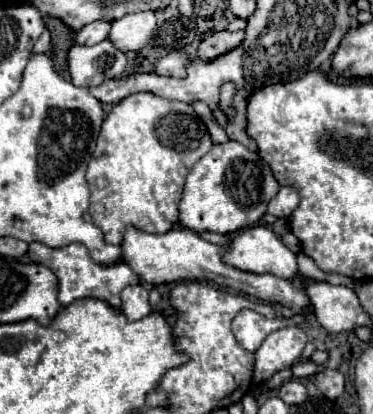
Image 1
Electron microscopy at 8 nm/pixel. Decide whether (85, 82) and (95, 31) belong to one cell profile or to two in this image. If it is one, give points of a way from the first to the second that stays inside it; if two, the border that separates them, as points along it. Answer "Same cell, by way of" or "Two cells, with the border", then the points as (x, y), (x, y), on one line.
Two cells, with the border (75, 43), (86, 46), (93, 46), (94, 44), (98, 44), (98, 42), (102, 42), (102, 40), (105, 40), (108, 37)

